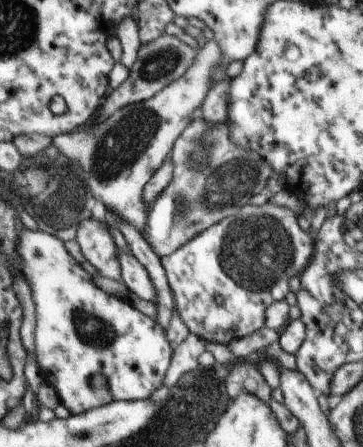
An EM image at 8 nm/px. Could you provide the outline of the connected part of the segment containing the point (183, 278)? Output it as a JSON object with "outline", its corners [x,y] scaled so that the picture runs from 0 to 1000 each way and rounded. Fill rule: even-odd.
{"outline":[[[738,450],[711,461],[691,456],[669,459],[664,468],[639,479],[639,483],[598,497],[595,503],[579,506],[573,515],[562,515],[556,523],[545,523],[540,532],[529,532],[523,541],[512,541],[499,557],[485,559],[485,564],[463,573],[446,575],[444,588],[452,597],[474,658],[479,667],[485,667],[490,702],[496,702],[496,711],[501,711],[501,720],[512,725],[512,734],[518,734],[521,743],[545,747],[562,763],[625,772],[634,763],[700,747],[700,743],[730,729],[733,694],[738,694],[755,676],[782,673],[782,667],[788,667],[793,653],[799,653],[799,622],[810,622],[810,617],[824,620],[826,613],[843,604],[843,595],[854,591],[854,573],[860,573],[860,537],[854,537],[848,519],[832,519],[832,510],[821,506],[818,479],[785,461],[763,461]]]}

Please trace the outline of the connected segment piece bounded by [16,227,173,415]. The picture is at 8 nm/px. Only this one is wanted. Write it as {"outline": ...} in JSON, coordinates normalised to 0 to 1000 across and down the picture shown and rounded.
{"outline":[[[66,515],[50,528],[44,559],[61,582],[61,613],[80,635],[88,671],[99,694],[99,805],[118,850],[143,861],[165,899],[193,917],[198,928],[242,922],[289,902],[289,893],[270,890],[248,850],[275,837],[298,850],[300,895],[369,897],[410,893],[424,872],[446,864],[452,841],[474,801],[474,774],[463,765],[457,736],[430,716],[397,707],[353,676],[298,662],[275,649],[220,588],[190,568],[154,528],[113,515]]]}

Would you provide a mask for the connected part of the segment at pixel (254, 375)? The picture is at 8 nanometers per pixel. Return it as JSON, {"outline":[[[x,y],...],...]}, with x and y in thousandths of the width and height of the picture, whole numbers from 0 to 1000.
{"outline":[[[675,801],[647,810],[645,823],[623,846],[623,872],[636,895],[667,877],[694,877],[727,904],[744,899],[749,868],[733,855],[700,801]]]}

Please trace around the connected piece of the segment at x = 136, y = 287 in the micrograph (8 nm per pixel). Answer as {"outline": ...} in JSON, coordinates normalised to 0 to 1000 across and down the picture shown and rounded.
{"outline":[[[325,557],[325,586],[333,595],[333,626],[342,629],[353,647],[391,671],[430,680],[435,653],[408,617],[408,604],[375,582],[364,566],[336,564],[331,557]]]}

